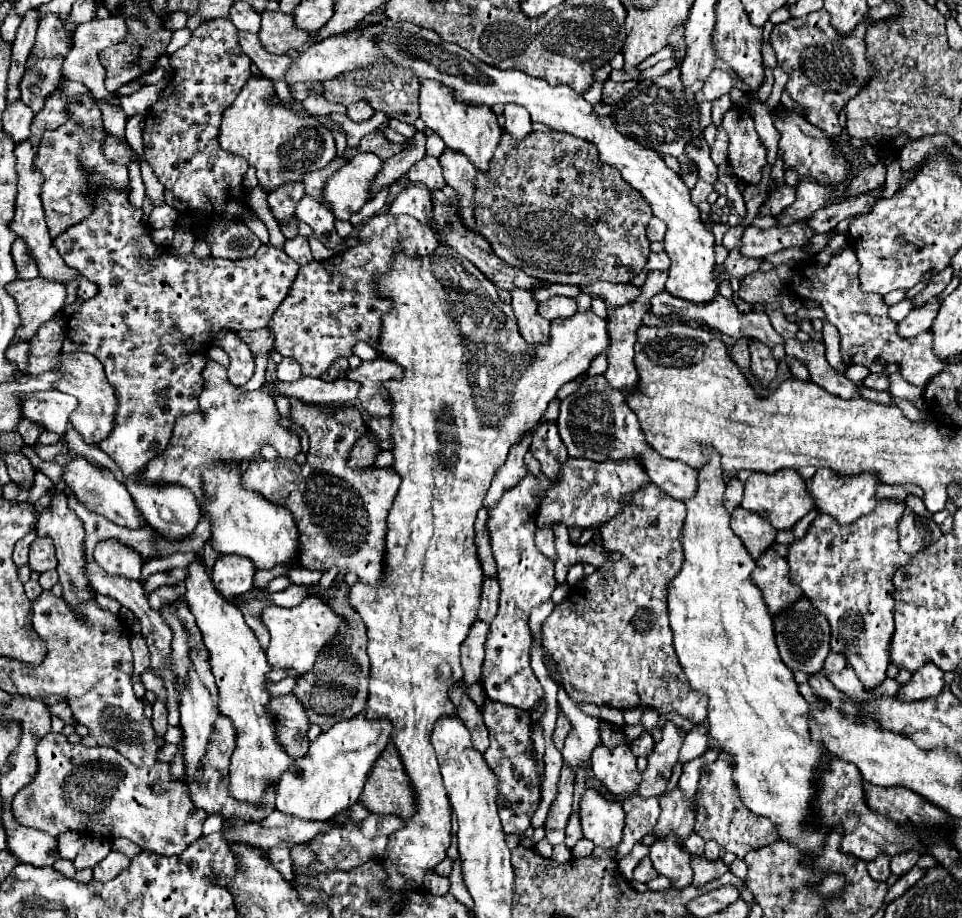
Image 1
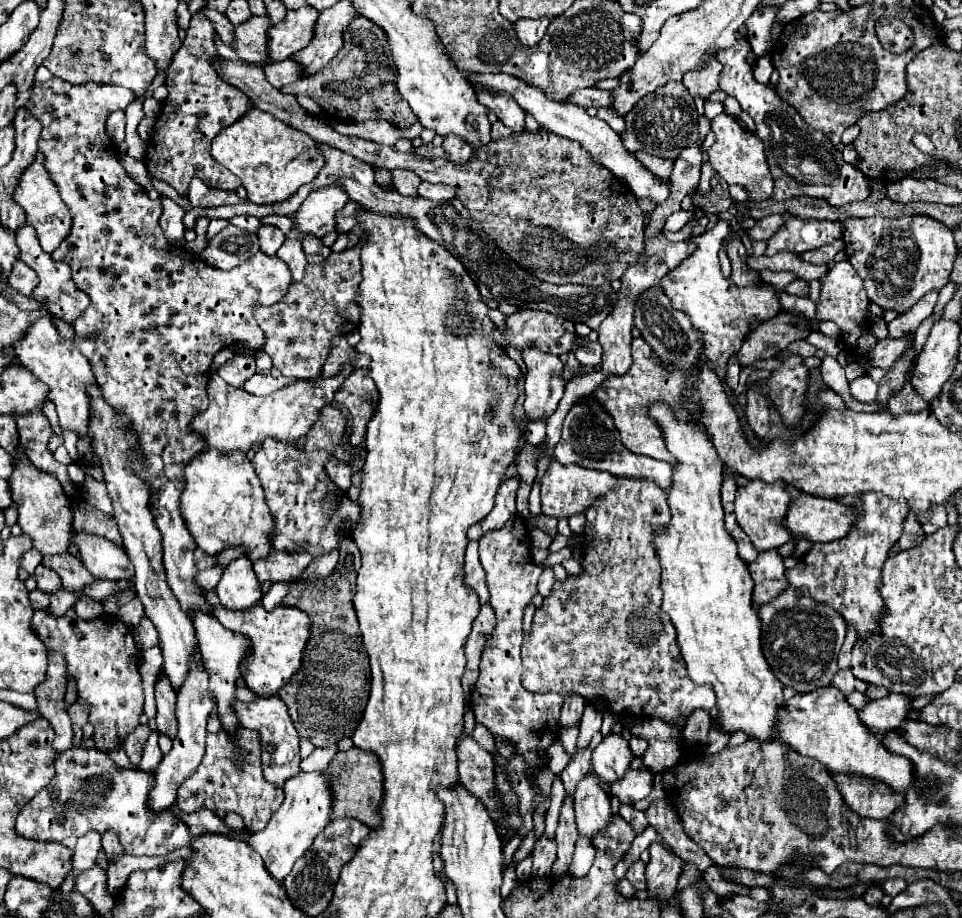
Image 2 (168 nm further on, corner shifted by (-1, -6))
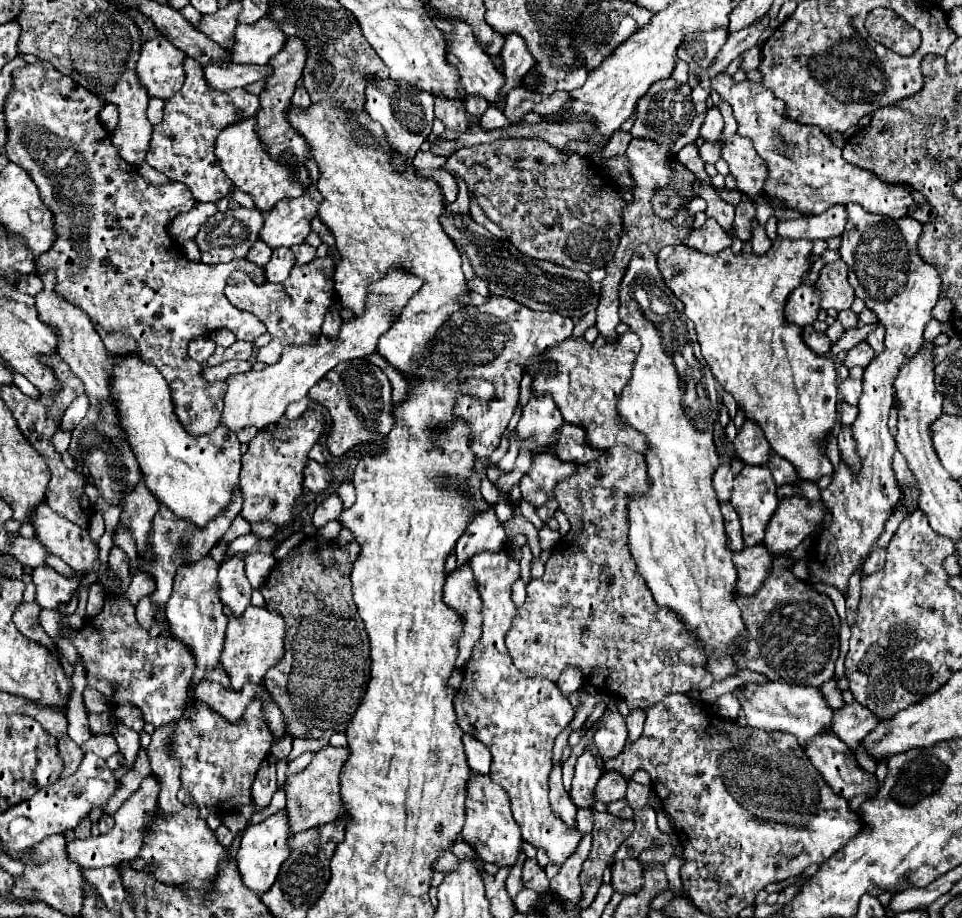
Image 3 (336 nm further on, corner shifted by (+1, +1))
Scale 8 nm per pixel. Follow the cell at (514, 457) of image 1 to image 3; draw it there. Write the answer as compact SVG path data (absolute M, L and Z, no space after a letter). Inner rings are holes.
M489 508L467 526L463 536L457 540L457 568L471 562L473 556L481 552L501 552L505 544L505 532L501 522L495 516L495 510Z

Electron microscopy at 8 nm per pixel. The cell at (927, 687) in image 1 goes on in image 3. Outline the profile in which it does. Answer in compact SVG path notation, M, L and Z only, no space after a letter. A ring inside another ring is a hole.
M853 702L849 706L839 708L833 714L833 734L843 740L851 750L859 746L859 742L879 724L879 720L861 704Z

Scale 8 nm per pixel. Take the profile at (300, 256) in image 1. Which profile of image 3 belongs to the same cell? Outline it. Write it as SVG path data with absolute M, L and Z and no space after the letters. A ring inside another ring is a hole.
M277 248L271 260L265 264L265 278L267 282L283 282L291 268L295 266L295 256L289 248Z

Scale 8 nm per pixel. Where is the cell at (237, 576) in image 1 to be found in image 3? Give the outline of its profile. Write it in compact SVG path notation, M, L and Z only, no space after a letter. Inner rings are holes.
M227 558L219 566L217 574L217 594L221 602L231 608L235 616L241 616L251 602L251 584L245 576L245 564L241 558Z

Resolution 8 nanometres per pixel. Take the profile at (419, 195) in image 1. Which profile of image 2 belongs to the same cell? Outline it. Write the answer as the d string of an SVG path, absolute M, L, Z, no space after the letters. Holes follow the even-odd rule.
M401 169L393 171L393 187L397 189L397 193L401 193L405 197L419 197L419 193L417 193L419 183L421 183L421 179L417 175L413 175L411 171L401 171Z

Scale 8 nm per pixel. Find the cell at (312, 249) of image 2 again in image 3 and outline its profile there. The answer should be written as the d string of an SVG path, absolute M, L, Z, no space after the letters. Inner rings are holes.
M297 244L291 248L295 254L295 264L309 264L315 258L315 248L309 244Z

